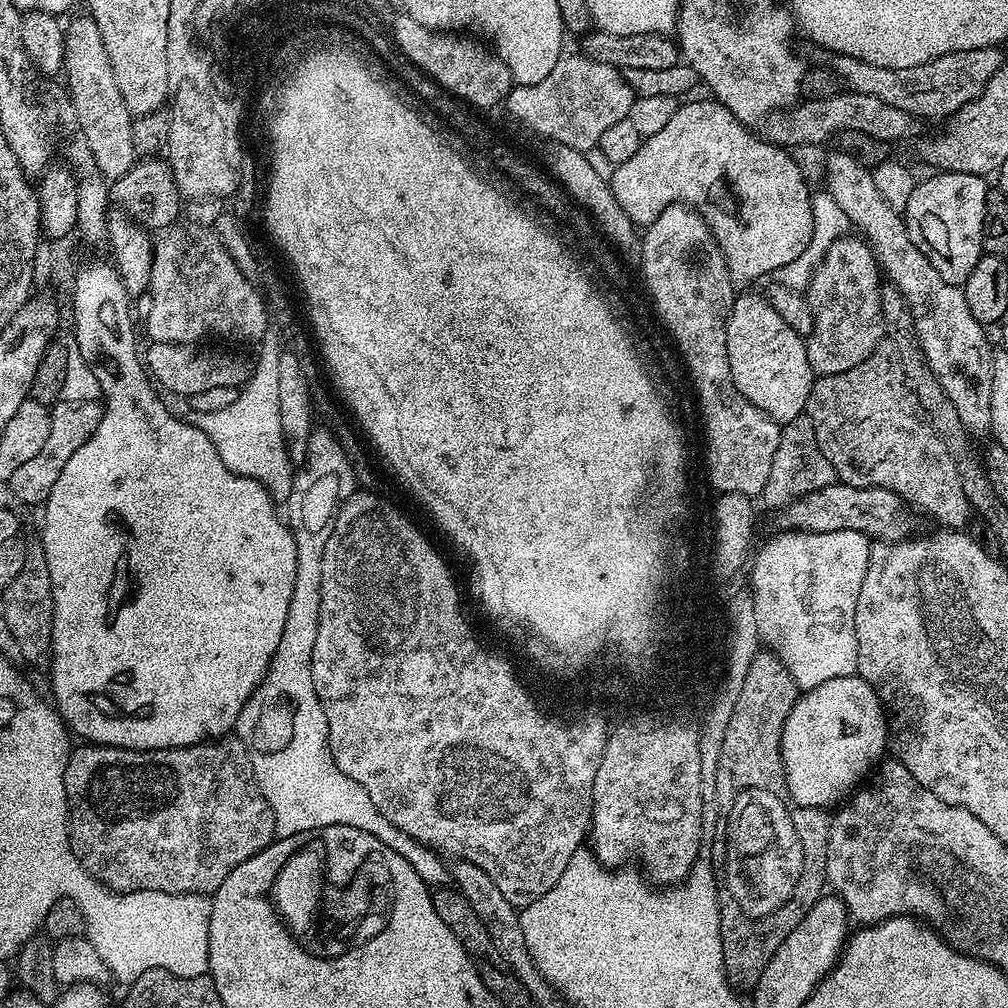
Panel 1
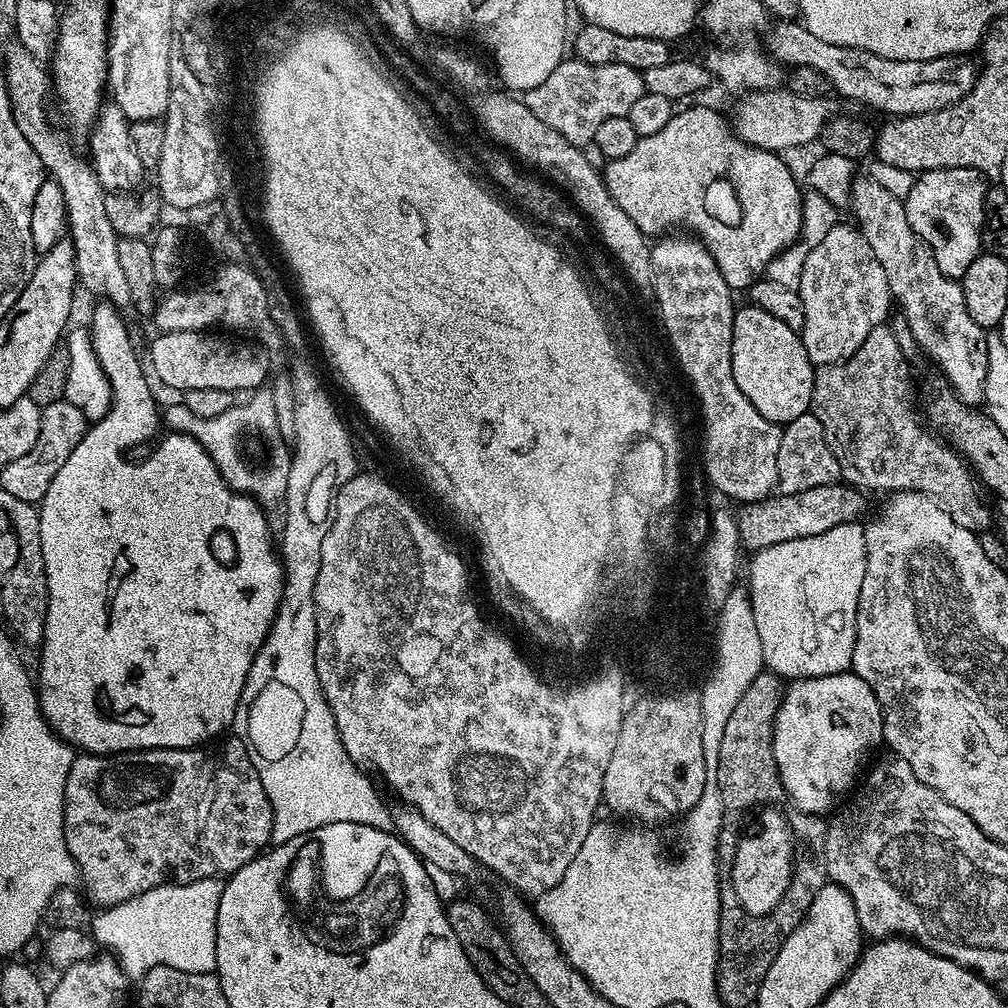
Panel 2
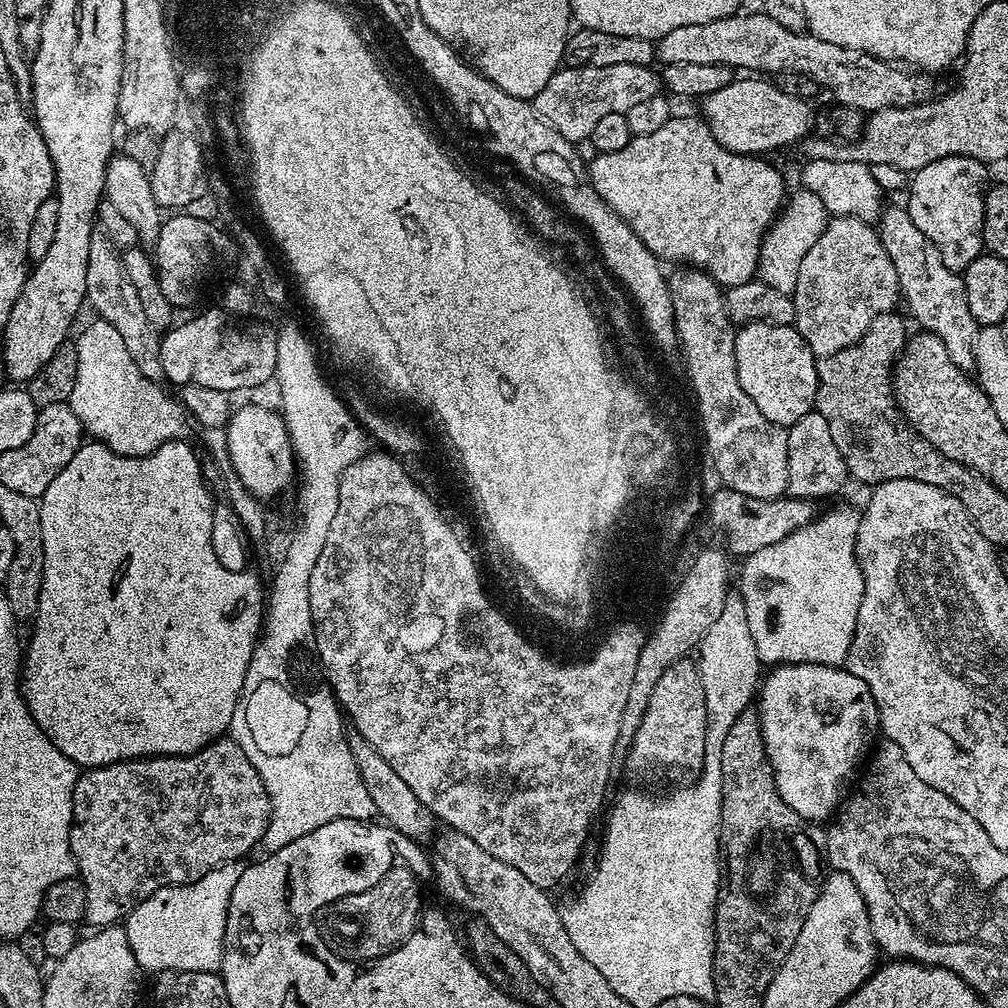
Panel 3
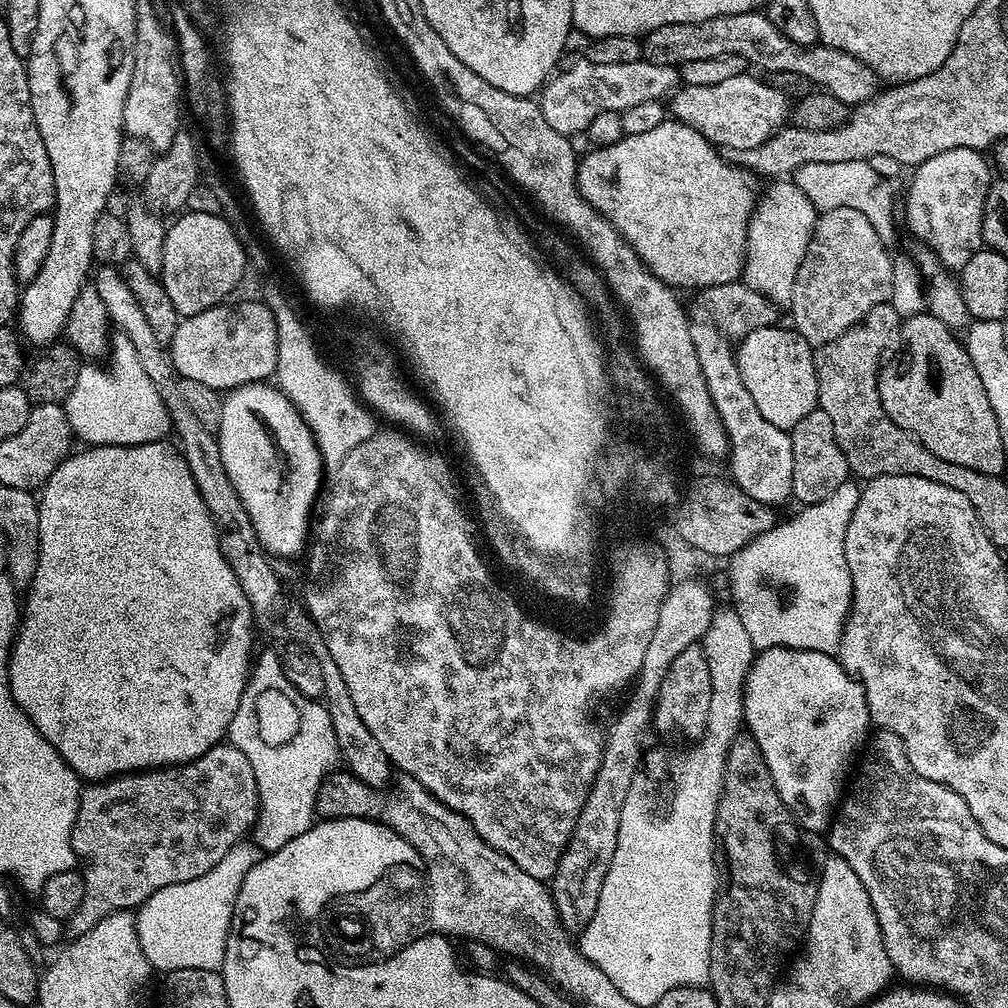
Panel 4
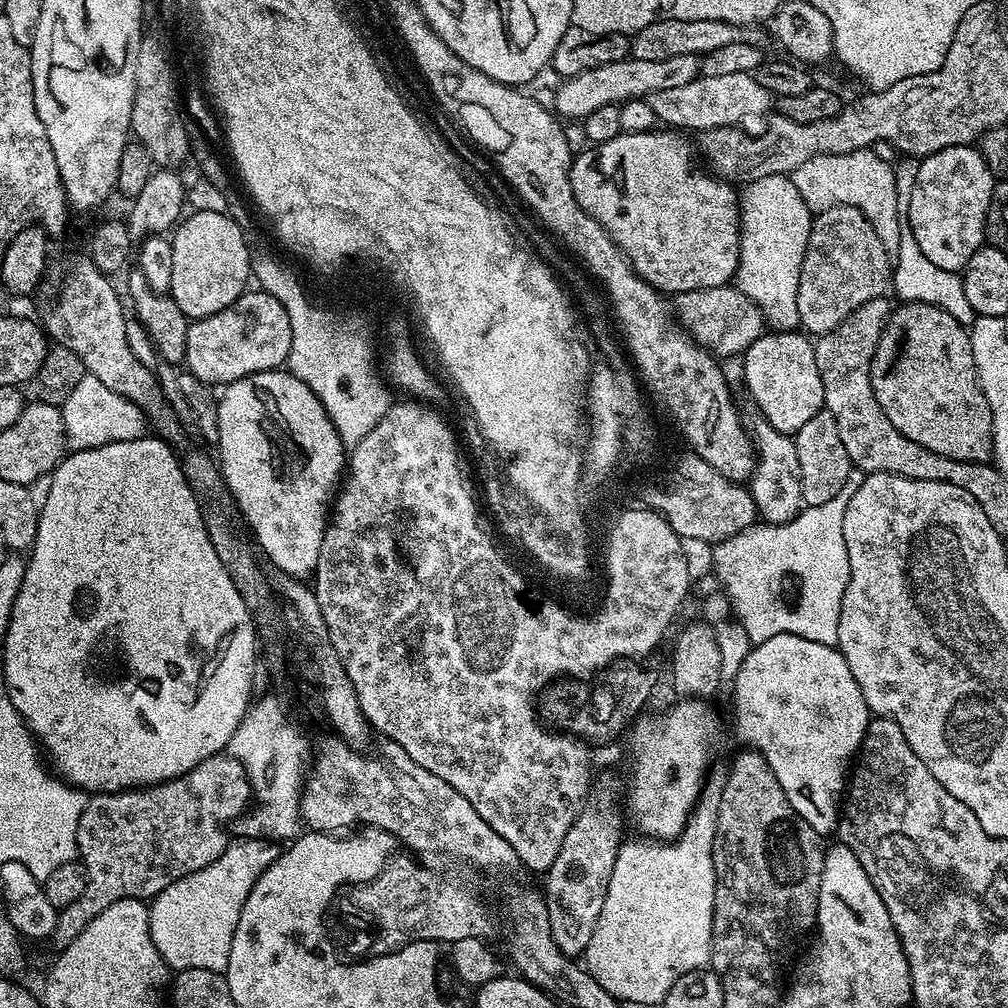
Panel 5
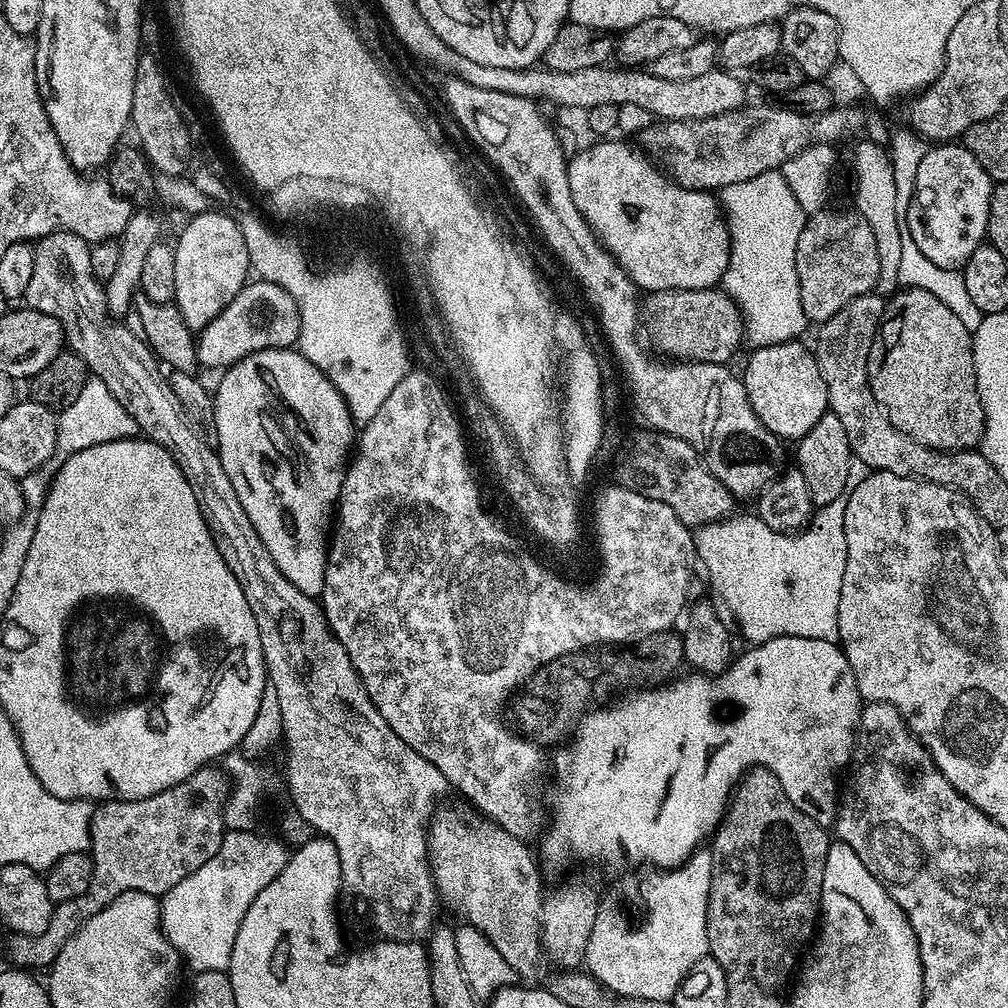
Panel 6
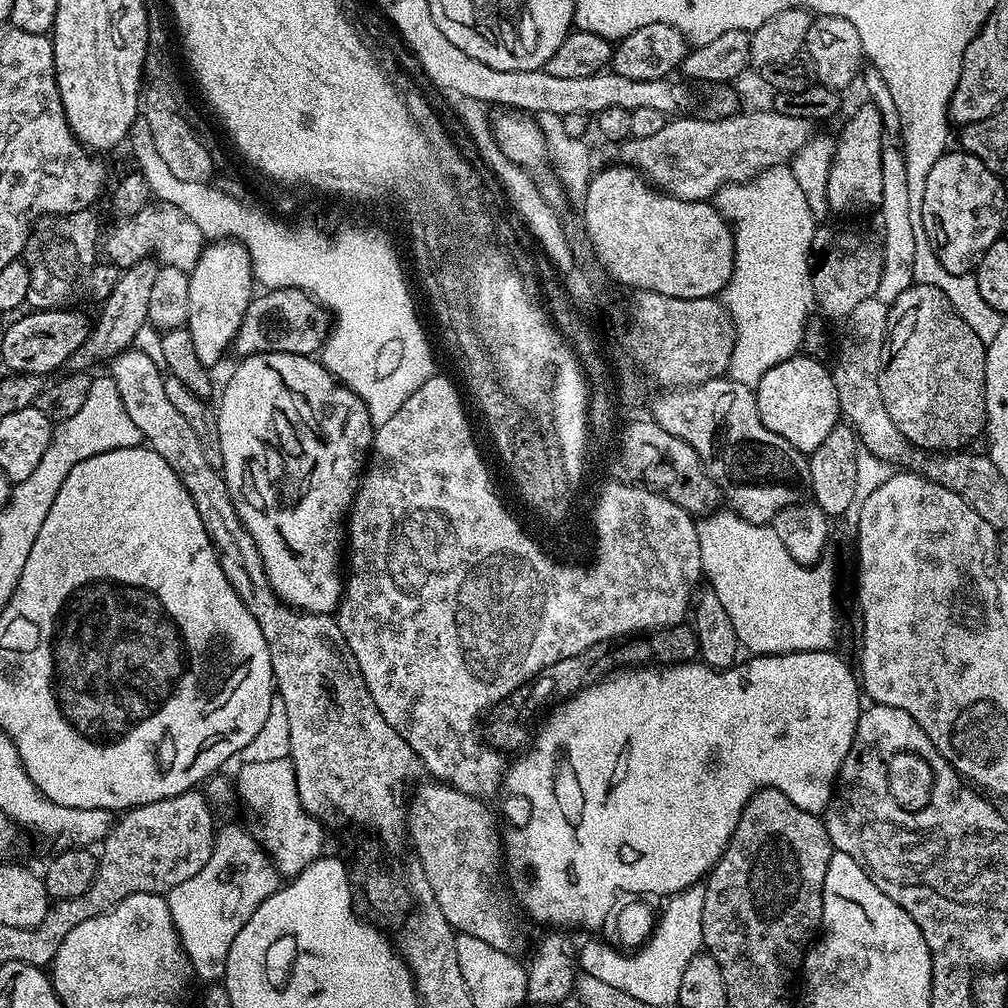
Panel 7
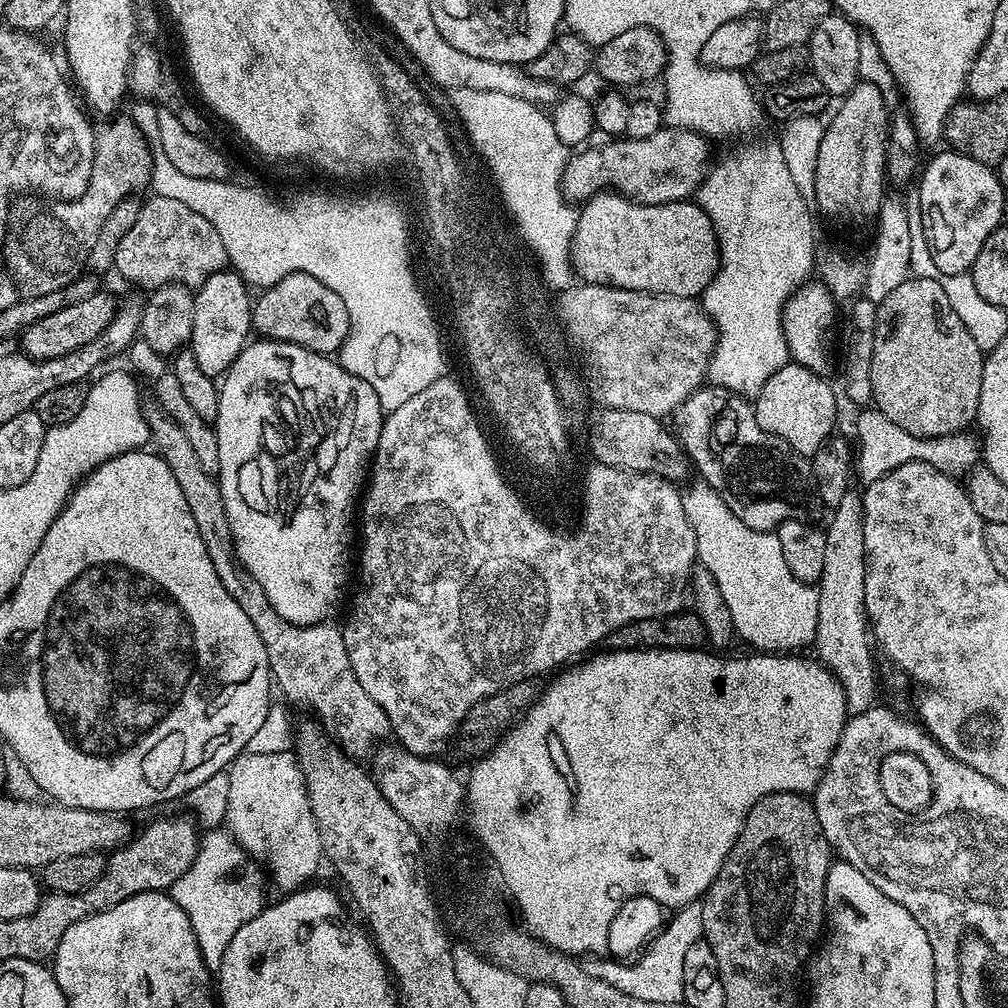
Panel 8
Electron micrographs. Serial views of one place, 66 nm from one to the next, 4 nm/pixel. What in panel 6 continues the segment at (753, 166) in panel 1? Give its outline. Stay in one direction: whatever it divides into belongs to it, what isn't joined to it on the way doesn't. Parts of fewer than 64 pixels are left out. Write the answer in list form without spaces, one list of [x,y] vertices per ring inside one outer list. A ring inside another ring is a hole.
[[[623,139],[606,140],[597,143],[597,148],[592,148],[589,152],[581,151],[568,161],[568,177],[570,178],[570,194],[574,194],[574,202],[578,206],[578,210],[586,218],[586,222],[596,232],[596,238],[601,244],[607,248],[616,261],[622,266],[622,270],[626,270],[626,274],[633,282],[636,283],[637,289],[643,290],[645,293],[665,292],[666,290],[702,290],[703,288],[717,287],[723,281],[728,263],[732,257],[732,233],[730,225],[722,211],[721,205],[718,203],[717,197],[711,192],[699,192],[693,188],[684,188],[675,180],[669,178],[659,167],[656,168],[651,159],[647,155],[642,154],[639,147],[624,144]]]

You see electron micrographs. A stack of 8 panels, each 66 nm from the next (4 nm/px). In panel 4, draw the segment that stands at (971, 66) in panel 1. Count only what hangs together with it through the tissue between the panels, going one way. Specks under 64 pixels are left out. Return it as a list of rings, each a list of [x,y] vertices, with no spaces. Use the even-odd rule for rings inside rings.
[[[760,10],[715,16],[693,24],[658,26],[642,40],[643,59],[655,64],[679,66],[698,58],[718,58],[722,54],[741,56],[749,65],[757,64],[764,68],[765,73],[794,70],[794,74],[802,74],[802,78],[809,80],[813,86],[834,94],[834,98],[842,98],[842,102],[850,106],[866,102],[882,88],[881,77],[873,68],[866,66],[866,62],[854,58],[854,54],[831,48],[823,42],[811,46],[794,42],[786,38],[780,26],[770,22],[767,14]]]

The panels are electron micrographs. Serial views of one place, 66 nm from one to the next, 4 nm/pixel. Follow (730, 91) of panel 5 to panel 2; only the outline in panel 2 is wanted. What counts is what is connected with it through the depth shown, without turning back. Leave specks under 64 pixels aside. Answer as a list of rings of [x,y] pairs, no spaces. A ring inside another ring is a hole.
[[[783,87],[766,88],[743,93],[736,104],[736,113],[730,123],[739,140],[767,152],[788,154],[791,148],[819,141],[822,126],[837,115],[837,101],[832,98],[801,98]],[[833,100],[833,101],[832,101]]]

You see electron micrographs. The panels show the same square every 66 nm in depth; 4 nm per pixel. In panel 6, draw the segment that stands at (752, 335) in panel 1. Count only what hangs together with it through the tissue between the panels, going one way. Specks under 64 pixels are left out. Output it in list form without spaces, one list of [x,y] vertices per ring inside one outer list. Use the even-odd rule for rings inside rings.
[[[804,342],[775,344],[769,348],[759,349],[756,357],[742,372],[744,389],[750,398],[750,406],[754,406],[754,414],[781,441],[799,442],[819,420],[830,411],[826,382],[822,370],[818,370],[815,351]]]

